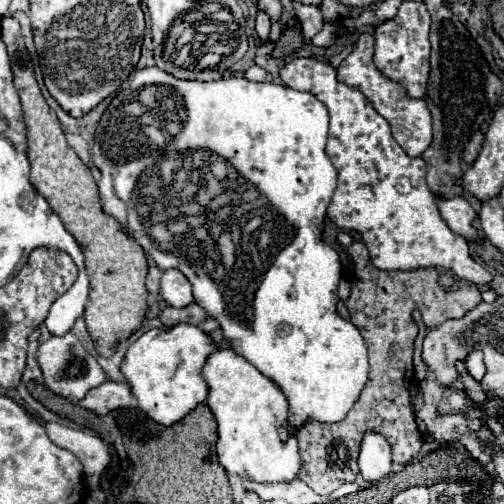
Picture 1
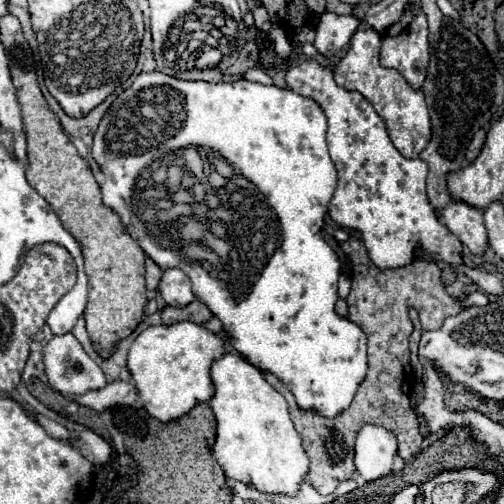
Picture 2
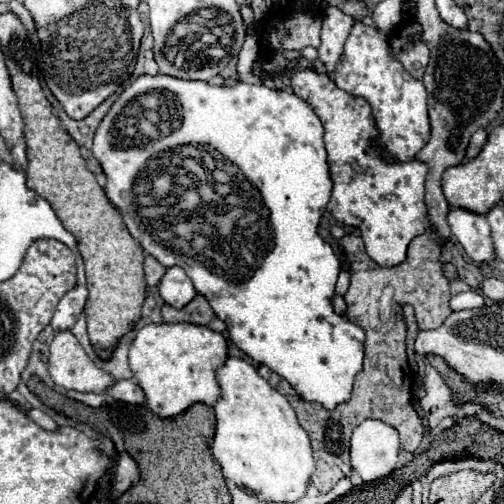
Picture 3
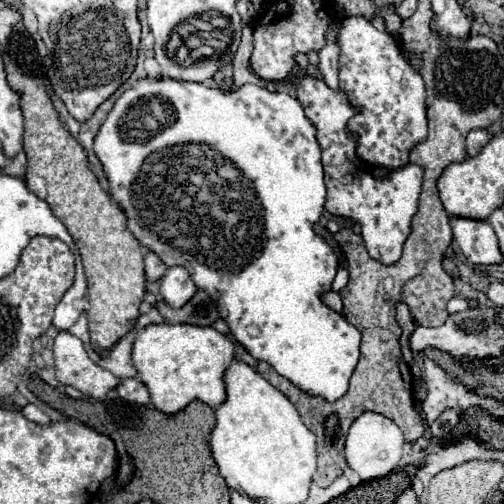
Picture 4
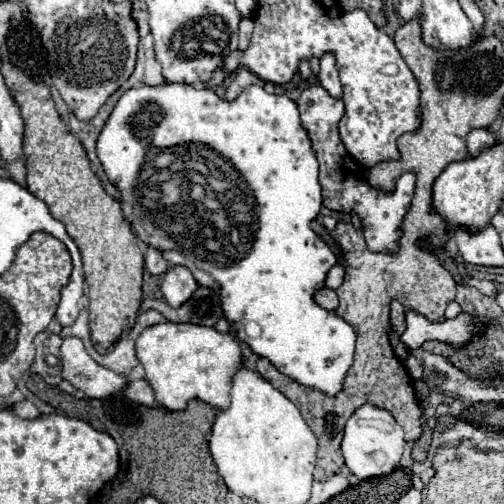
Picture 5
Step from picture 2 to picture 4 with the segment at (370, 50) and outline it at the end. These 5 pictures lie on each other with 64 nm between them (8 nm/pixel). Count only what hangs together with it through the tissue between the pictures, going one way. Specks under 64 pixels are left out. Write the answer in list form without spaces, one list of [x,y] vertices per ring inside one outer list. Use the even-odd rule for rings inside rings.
[[[344,18],[342,22],[342,30],[338,34],[338,46],[340,46],[340,90],[344,90],[350,98],[350,102],[354,106],[360,108],[360,114],[354,116],[350,122],[348,122],[348,130],[352,130],[356,136],[358,136],[358,156],[362,160],[366,160],[368,164],[372,166],[384,166],[384,168],[390,168],[390,170],[396,170],[396,168],[402,168],[410,162],[410,152],[414,146],[422,144],[428,136],[428,120],[426,120],[426,92],[424,92],[424,80],[418,72],[414,72],[414,68],[404,60],[404,54],[402,50],[396,46],[396,40],[392,36],[388,36],[388,32],[380,32],[376,30],[366,18]]]

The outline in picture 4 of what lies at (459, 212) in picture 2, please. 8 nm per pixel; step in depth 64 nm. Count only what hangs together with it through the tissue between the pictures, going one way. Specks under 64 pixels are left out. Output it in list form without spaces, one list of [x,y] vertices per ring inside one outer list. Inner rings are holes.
[[[450,218],[454,240],[458,242],[460,250],[472,264],[496,264],[502,262],[500,248],[496,244],[496,234],[486,220],[472,220],[472,218]]]

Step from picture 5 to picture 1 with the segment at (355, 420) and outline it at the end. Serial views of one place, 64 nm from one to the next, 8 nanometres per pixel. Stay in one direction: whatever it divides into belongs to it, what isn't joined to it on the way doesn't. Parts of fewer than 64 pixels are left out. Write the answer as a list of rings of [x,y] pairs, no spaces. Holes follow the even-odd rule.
[[[374,432],[364,434],[358,458],[362,478],[370,484],[376,484],[390,474],[390,464],[392,464],[392,452],[388,440]]]

